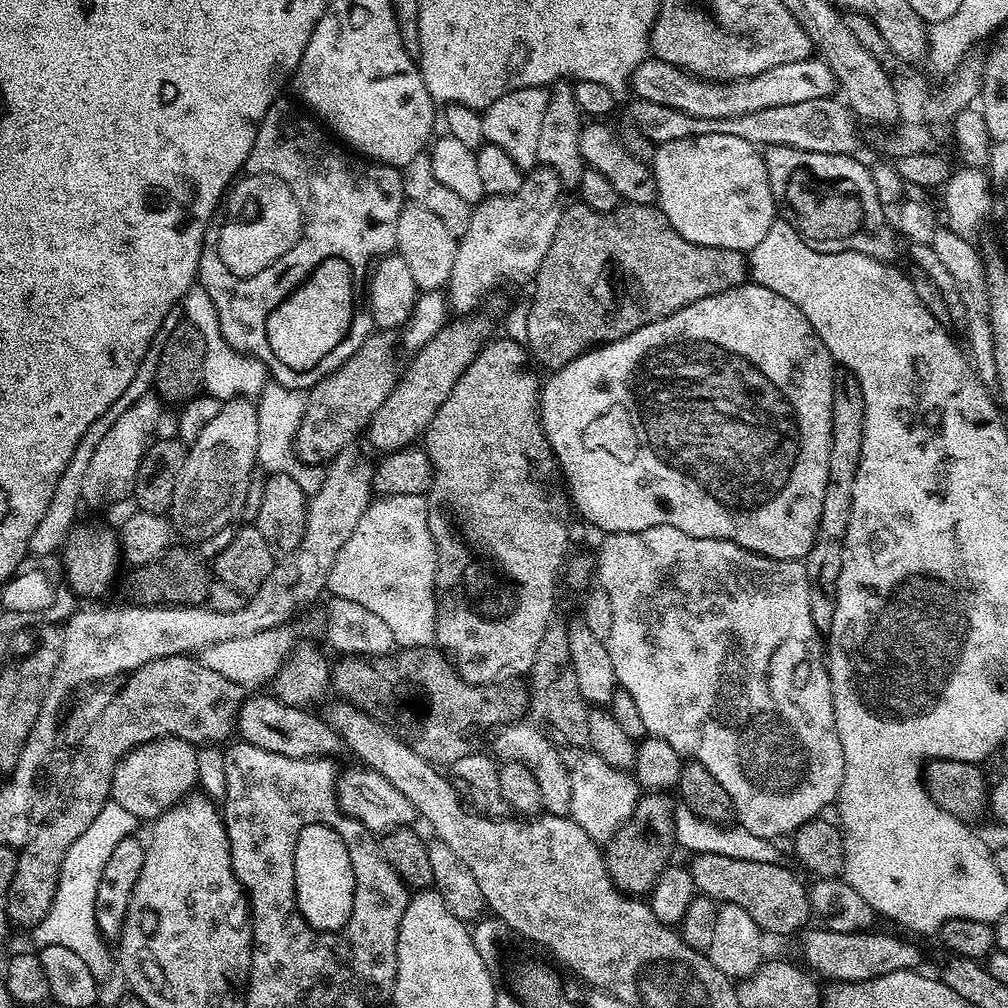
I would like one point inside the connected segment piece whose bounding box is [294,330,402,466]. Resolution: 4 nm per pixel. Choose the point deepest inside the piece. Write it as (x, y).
(338, 407)

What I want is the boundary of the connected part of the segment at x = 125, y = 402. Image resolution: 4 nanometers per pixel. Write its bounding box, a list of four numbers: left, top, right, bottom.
[28,330,167,557]

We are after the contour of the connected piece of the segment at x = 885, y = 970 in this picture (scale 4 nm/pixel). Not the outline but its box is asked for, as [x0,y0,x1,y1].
[798,926,924,984]

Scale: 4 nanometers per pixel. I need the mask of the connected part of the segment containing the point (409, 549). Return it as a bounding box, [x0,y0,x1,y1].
[327,496,436,648]

